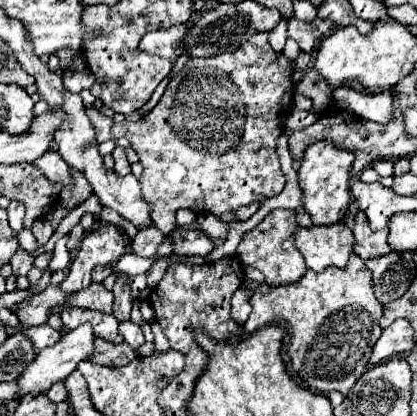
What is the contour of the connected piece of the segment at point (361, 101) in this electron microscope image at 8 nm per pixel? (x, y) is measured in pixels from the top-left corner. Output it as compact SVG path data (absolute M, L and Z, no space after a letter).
M337 88L333 92L333 102L337 106L349 108L357 116L361 116L365 120L379 122L379 124L387 124L389 120L393 120L393 114L391 114L393 100L395 98L391 92L381 92L377 96L363 96L359 92L343 90L343 88Z

